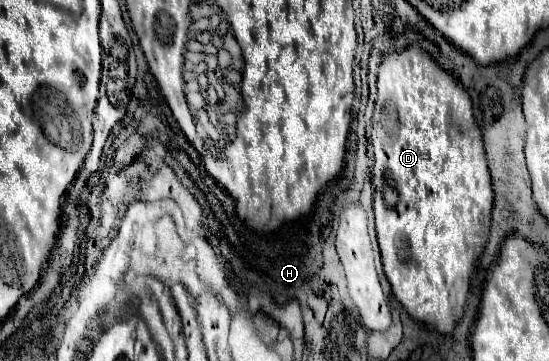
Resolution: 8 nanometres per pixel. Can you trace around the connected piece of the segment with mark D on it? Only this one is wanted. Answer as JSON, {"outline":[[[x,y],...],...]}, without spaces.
{"outline":[[[402,48],[402,50],[392,50],[392,52],[384,52],[382,60],[380,60],[380,70],[378,70],[378,100],[376,100],[376,108],[374,108],[374,116],[372,116],[372,152],[374,152],[374,168],[376,168],[376,188],[382,194],[382,184],[390,184],[396,192],[398,192],[398,202],[394,206],[386,206],[384,194],[382,196],[374,196],[374,214],[376,214],[376,232],[378,232],[378,244],[380,244],[380,252],[382,252],[382,264],[384,264],[384,272],[386,278],[392,284],[392,292],[398,298],[398,302],[404,306],[404,310],[424,322],[430,328],[440,330],[442,334],[450,334],[456,320],[462,316],[464,310],[464,300],[470,288],[470,276],[472,276],[472,268],[476,264],[476,258],[480,256],[480,252],[484,250],[486,238],[488,238],[488,228],[490,228],[490,214],[492,214],[492,204],[494,204],[494,192],[492,192],[492,182],[490,182],[490,170],[488,170],[488,160],[486,160],[486,152],[484,152],[484,142],[482,142],[482,132],[476,126],[476,120],[472,116],[472,100],[470,94],[466,92],[466,88],[456,82],[456,78],[452,74],[448,74],[446,70],[442,70],[432,56],[424,50],[424,48]]]}

